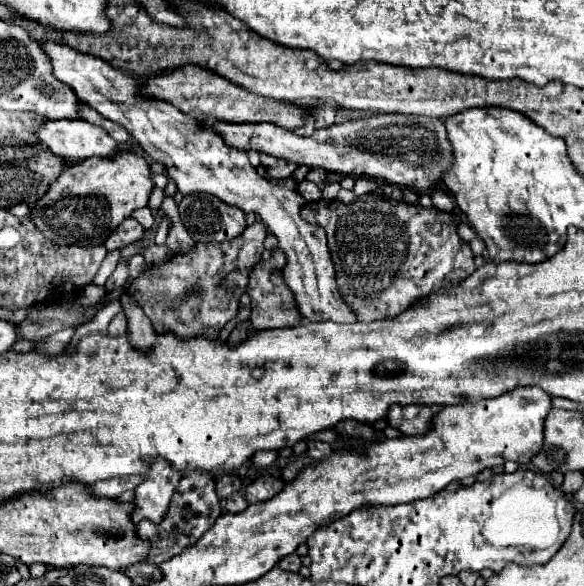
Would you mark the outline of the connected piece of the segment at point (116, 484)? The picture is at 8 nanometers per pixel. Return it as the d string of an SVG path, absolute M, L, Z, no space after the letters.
M116 477L116 479L96 481L94 485L86 485L86 487L90 489L90 493L94 493L94 497L116 499L122 491L126 491L126 489L134 489L134 487L140 485L142 481L144 481L144 477L128 477L126 481L122 481L122 477Z

